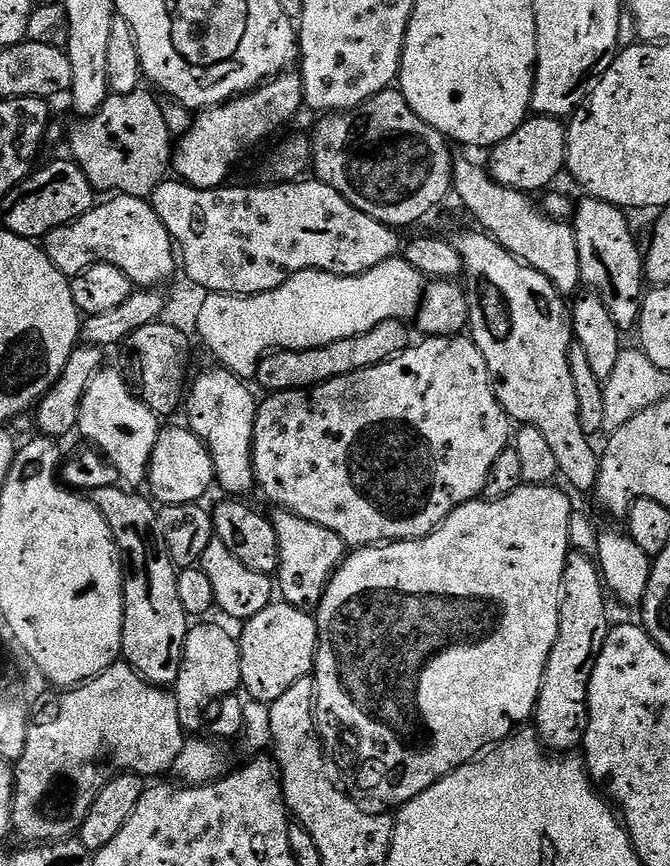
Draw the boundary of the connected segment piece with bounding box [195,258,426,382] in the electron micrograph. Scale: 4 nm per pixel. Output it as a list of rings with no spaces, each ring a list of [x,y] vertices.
[[[403,258],[387,260],[357,276],[299,272],[282,286],[257,296],[209,294],[199,313],[195,335],[223,367],[248,382],[269,352],[325,348],[330,342],[366,334],[387,320],[411,321],[411,316],[413,319],[419,313],[425,287],[426,277]]]

